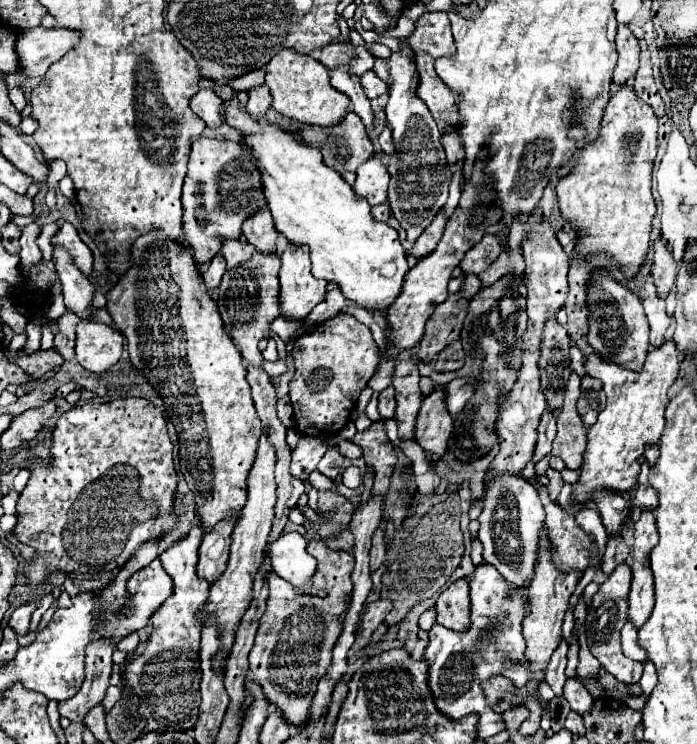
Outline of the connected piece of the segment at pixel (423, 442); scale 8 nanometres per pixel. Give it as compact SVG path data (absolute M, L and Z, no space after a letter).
M435 389L423 399L417 425L415 441L423 447L429 461L437 461L447 451L447 439L451 437L453 419L445 409L443 389Z

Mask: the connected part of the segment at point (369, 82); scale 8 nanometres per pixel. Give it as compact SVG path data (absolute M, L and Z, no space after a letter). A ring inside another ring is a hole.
M367 71L361 75L361 85L363 85L363 91L369 99L377 99L381 95L385 95L389 89L387 89L387 83L383 83L375 71Z

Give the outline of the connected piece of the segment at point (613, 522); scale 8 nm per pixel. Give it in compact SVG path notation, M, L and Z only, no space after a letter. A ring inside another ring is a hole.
M601 489L599 493L595 493L595 505L599 509L599 515L603 519L607 533L613 537L621 535L623 525L629 519L629 513L627 513L629 501L621 493L611 493Z

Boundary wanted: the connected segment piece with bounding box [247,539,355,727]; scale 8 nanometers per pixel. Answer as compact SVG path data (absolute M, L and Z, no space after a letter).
M313 539L307 543L307 552L317 559L317 573L313 577L313 583L317 589L321 589L325 595L299 595L285 579L281 579L275 573L267 575L269 583L269 599L267 599L267 611L263 613L255 637L255 645L249 653L249 681L259 681L263 685L263 695L271 705L275 705L285 717L287 723L297 727L307 721L307 713L311 711L311 697L315 695L315 685L325 677L327 667L331 665L331 649L335 647L335 641L339 639L339 633L343 631L343 617L347 613L347 601L353 593L353 581L351 571L355 561L347 561L345 551L331 551L323 540Z

